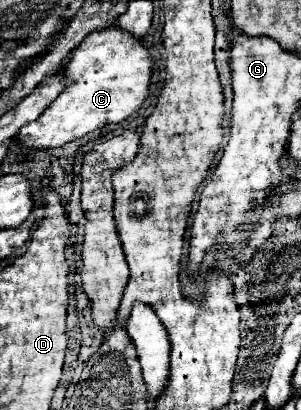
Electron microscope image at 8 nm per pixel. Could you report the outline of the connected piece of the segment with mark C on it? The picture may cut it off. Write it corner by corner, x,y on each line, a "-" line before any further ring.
114,26
92,32
64,64
64,76
70,78
72,84
60,92
38,120
26,124
16,138
26,148
48,150
82,138
110,122
122,122
134,114
148,96
150,74
152,62
148,50
134,36

